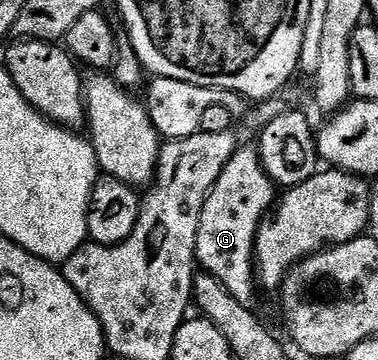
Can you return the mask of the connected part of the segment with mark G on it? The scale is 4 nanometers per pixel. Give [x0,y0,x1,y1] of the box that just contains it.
[196,145,278,305]

